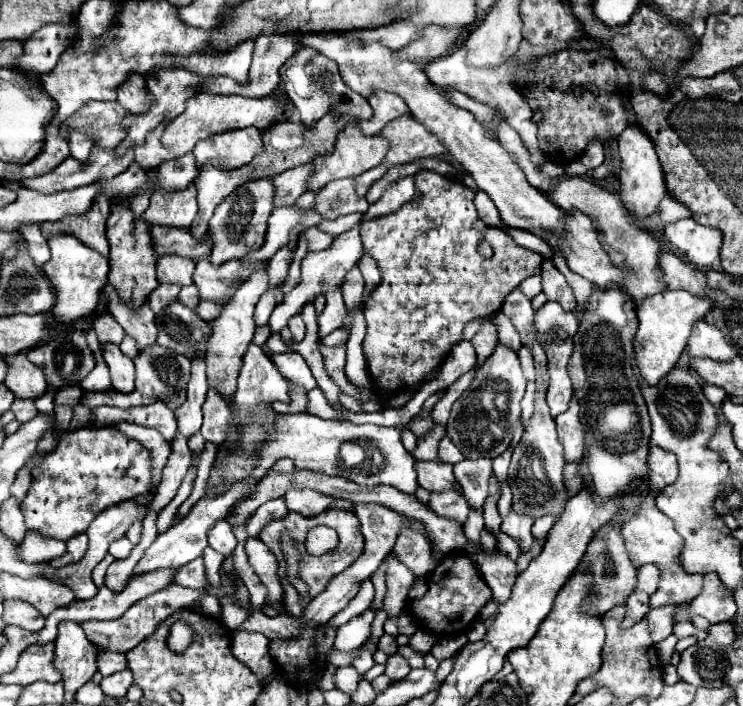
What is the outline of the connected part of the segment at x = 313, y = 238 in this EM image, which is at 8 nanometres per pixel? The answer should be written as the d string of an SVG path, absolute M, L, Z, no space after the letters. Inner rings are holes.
M310 227L306 233L304 233L304 239L306 239L306 245L308 245L308 253L312 251L324 251L332 245L334 237L330 237L328 233L320 231L318 227Z

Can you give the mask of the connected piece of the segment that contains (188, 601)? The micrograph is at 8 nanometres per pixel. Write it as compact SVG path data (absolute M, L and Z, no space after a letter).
M170 585L164 591L158 591L158 593L150 595L150 597L144 597L138 603L134 603L124 613L124 619L91 620L81 623L80 626L86 633L88 641L92 641L96 645L108 645L108 649L116 651L116 653L126 653L132 647L136 647L142 639L152 635L152 631L156 631L158 623L168 619L172 613L176 613L180 609L200 611L200 599L202 599L202 591L198 591L198 589L186 589L186 587L180 587L180 585Z

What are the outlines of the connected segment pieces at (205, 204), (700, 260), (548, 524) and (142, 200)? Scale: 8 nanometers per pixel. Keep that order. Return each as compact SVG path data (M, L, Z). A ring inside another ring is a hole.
M204 165L202 173L196 179L196 189L198 189L198 205L200 211L196 219L192 221L192 235L206 235L208 221L214 215L214 209L236 189L240 187L248 177L228 177L226 169L214 167L214 165Z
M680 219L666 225L664 235L698 267L716 267L720 261L722 231L718 227L704 227L694 219Z
M544 515L544 517L536 519L536 521L534 521L534 527L532 527L534 537L536 537L536 539L538 539L538 537L546 537L554 523L556 523L556 517L554 517L554 515Z
M138 195L136 199L132 199L132 203L130 203L130 211L134 211L134 217L138 219L138 217L142 217L142 213L146 211L146 207L148 207L148 199L150 199L150 195Z

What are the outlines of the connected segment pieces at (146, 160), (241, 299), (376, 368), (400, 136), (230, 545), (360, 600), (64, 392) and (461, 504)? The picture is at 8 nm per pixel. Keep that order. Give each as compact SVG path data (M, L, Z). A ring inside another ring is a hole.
M164 125L156 127L144 141L144 145L136 147L136 155L134 155L134 163L140 165L140 169L148 171L148 169L156 169L160 163L174 159L174 155L170 151L166 151L160 143L160 135L164 131Z
M258 271L252 273L250 279L246 283L242 283L236 291L236 295L224 305L222 315L212 321L212 337L208 341L208 357L206 357L206 377L208 377L208 385L212 391L216 391L226 403L232 403L232 395L236 393L236 375L240 373L242 367L242 357L244 351L248 347L248 343L252 341L254 335L254 307L260 299L260 295L268 289L268 275L266 271Z
M420 171L420 173L416 173L416 175L414 175L414 183L416 183L416 193L414 193L412 201L408 201L406 205L402 205L402 207L400 207L398 211L394 211L394 213L388 213L388 215L378 217L378 219L362 221L362 229L360 229L362 241L364 241L364 251L376 259L378 269L380 269L380 273L382 273L382 281L380 281L378 289L374 289L374 291L370 293L370 297L366 299L364 315L366 315L366 321L368 321L368 333L366 333L366 339L364 339L364 343L362 343L362 347L364 347L364 357L366 357L366 361L368 361L368 369L370 369L372 375L376 375L376 389L378 389L378 395L382 395L382 397L388 397L388 395L392 395L392 393L396 393L396 391L402 391L402 389L406 389L406 387L418 385L418 383L424 379L424 375L428 375L434 367L440 365L440 361L442 361L442 357L446 355L446 351L450 351L452 345L456 345L456 343L462 339L462 329L464 329L464 325L466 325L468 321L472 321L472 319L484 319L484 317L496 315L496 313L500 311L500 307L502 307L504 297L506 297L512 289L516 289L518 283L520 283L522 279L526 279L526 277L530 277L530 275L540 275L540 267L542 267L542 261L544 261L544 257L542 257L540 253L534 253L534 251L530 251L530 249L520 247L504 229L488 227L488 225L478 217L478 213L476 213L476 207L474 207L474 195L476 195L476 193L474 193L472 189L464 187L462 183L454 183L454 181L442 177L442 175L434 173L434 171ZM480 239L486 239L486 241L492 245L494 257L484 259L484 257L476 251Z
M402 115L402 117L394 119L392 123L388 123L388 127L384 127L384 131L380 135L384 135L388 139L388 153L386 153L384 161L378 167L374 167L354 179L356 193L360 193L362 197L366 195L368 187L376 179L380 179L390 167L402 165L402 163L412 163L422 157L438 157L438 155L446 153L444 145L410 115Z
M226 521L216 523L216 527L208 533L208 545L216 551L220 551L222 555L232 555L234 547L236 547L236 537L232 533L232 527Z
M366 579L366 581L362 583L362 587L360 587L358 595L348 603L348 607L346 607L346 609L342 609L336 617L332 617L332 619L328 621L328 625L330 625L330 627L334 627L334 629L338 629L340 625L348 623L352 617L362 615L362 613L370 607L372 599L374 599L374 585L372 585L372 581L370 581L370 579Z
M77 385L58 389L55 393L55 404L73 404L81 397L81 395L82 390Z
M456 489L444 493L430 493L430 507L442 517L452 517L458 521L466 521L470 511L464 495Z

